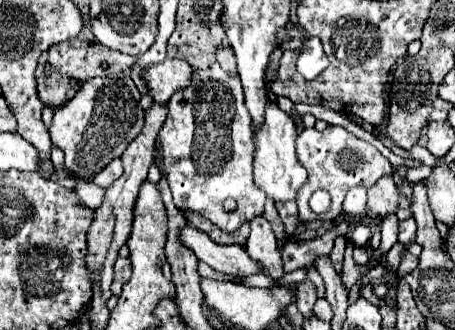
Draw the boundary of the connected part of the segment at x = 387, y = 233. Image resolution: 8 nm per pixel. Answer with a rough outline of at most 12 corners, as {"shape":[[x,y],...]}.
{"shape":[[387,216],[381,224],[381,246],[375,250],[379,254],[385,254],[399,236],[399,218]]}

